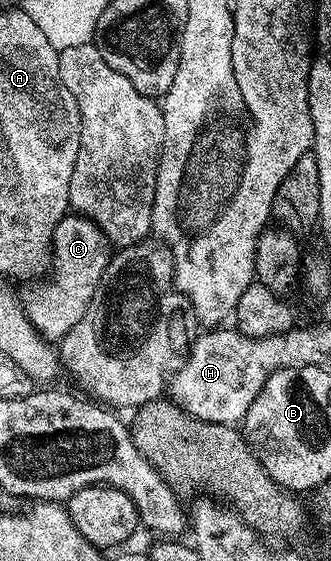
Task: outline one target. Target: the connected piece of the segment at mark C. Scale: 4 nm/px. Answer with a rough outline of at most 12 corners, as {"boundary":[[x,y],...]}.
{"boundary":[[86,216],[53,231],[45,285],[19,299],[59,342],[87,314],[111,245]]}

